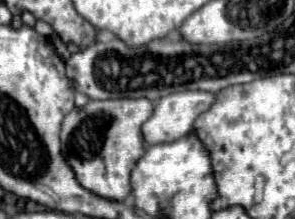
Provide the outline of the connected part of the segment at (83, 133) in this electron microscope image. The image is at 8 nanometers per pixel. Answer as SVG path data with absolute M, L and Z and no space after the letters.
M121 99L89 101L85 107L73 109L65 117L61 127L61 149L65 149L65 161L73 169L81 187L111 201L123 201L131 193L129 173L147 149L141 137L141 125L151 113L151 101Z

